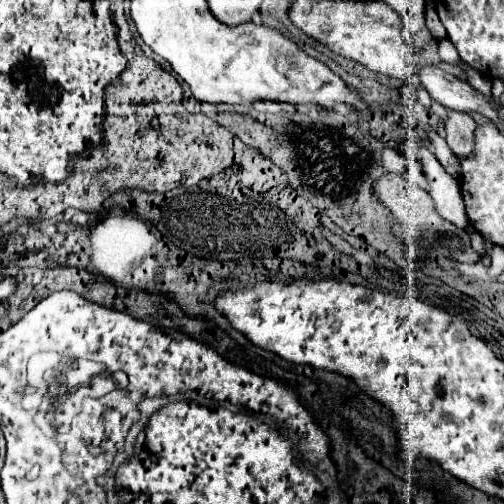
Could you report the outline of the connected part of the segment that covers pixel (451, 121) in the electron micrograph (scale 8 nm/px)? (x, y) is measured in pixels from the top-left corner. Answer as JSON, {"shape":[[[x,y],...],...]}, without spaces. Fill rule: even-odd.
{"shape":[[[449,110],[449,116],[445,120],[445,140],[453,154],[457,156],[469,156],[471,154],[471,136],[475,130],[475,120],[467,112],[455,112]]]}

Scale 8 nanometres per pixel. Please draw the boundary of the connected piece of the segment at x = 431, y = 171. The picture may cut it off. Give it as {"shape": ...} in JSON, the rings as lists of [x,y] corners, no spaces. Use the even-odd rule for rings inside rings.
{"shape":[[[405,140],[399,144],[399,150],[405,158],[417,160],[421,164],[423,176],[427,180],[427,194],[435,202],[437,214],[459,228],[469,226],[463,196],[459,192],[459,180],[445,172],[439,160],[427,150],[425,140]]]}

